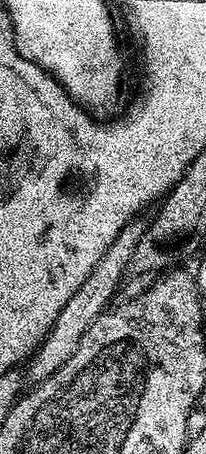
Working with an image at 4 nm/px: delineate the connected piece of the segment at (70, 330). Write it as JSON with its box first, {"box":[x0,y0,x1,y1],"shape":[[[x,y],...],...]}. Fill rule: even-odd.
{"box":[27,219,145,383],"shape":[[[140,219],[126,223],[126,227],[122,227],[122,231],[118,233],[118,239],[114,239],[114,243],[108,248],[106,255],[102,255],[102,259],[98,259],[98,267],[94,267],[94,271],[90,271],[86,283],[82,283],[82,287],[78,287],[78,291],[74,291],[74,295],[70,295],[70,303],[66,303],[66,307],[62,307],[54,327],[27,360],[27,380],[29,377],[32,383],[39,383],[50,379],[56,374],[58,367],[62,367],[62,363],[66,363],[66,359],[70,359],[70,355],[74,355],[74,351],[78,351],[78,343],[82,343],[82,335],[86,335],[90,323],[94,323],[94,319],[98,319],[98,315],[109,308],[113,302],[114,296],[112,297],[112,295],[120,280],[123,279],[124,273],[129,272],[128,264],[134,255],[134,247],[138,247],[138,239],[142,239],[145,228],[145,222]]]}

